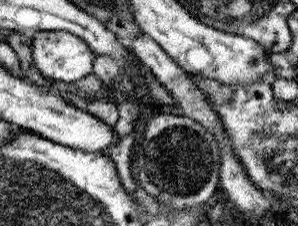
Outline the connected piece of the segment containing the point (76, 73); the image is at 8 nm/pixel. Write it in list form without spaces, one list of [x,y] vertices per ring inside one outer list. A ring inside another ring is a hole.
[[[37,31],[32,36],[33,66],[47,78],[75,84],[80,78],[93,73],[96,54],[76,35],[63,31]]]

